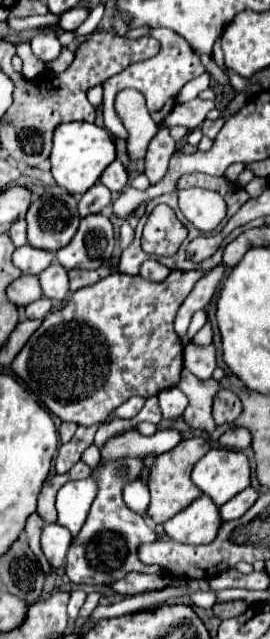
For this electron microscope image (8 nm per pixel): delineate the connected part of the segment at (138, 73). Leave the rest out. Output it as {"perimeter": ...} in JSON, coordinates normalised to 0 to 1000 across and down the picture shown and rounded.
{"perimeter":[[[567,45],[559,49],[567,58],[581,58],[596,64],[596,80],[559,89],[552,95],[522,95],[522,99],[493,99],[478,102],[456,114],[426,117],[426,121],[404,121],[389,130],[381,130],[381,139],[389,139],[389,152],[381,152],[381,183],[389,183],[389,202],[426,211],[426,214],[448,214],[448,218],[470,218],[470,205],[463,199],[448,196],[448,186],[433,183],[426,171],[419,171],[419,158],[426,158],[426,149],[463,139],[463,136],[485,136],[485,139],[507,139],[537,149],[544,155],[544,167],[552,167],[552,177],[567,183],[574,192],[604,192],[604,186],[619,183],[619,177],[648,167],[648,152],[663,149],[670,136],[737,121],[744,114],[759,114],[759,105],[744,102],[730,83],[707,77],[707,70],[656,52],[641,52],[633,45]]]}

